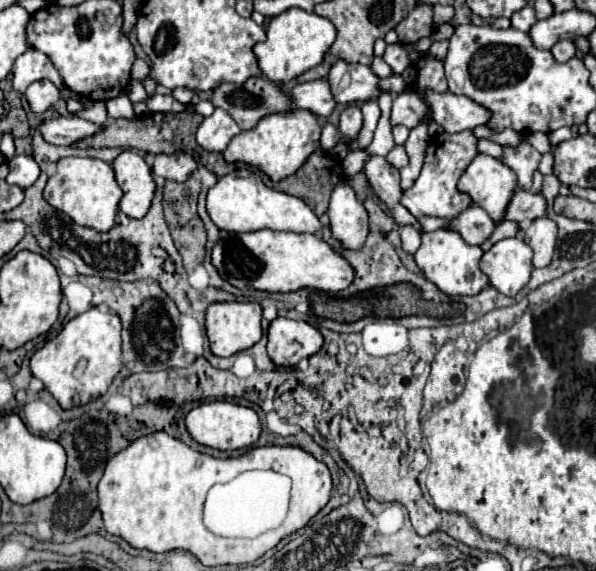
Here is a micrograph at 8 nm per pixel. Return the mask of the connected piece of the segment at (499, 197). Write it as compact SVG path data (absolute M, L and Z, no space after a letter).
M480 153L464 171L458 189L466 191L474 205L486 209L488 215L500 223L516 189L516 175L494 157Z

